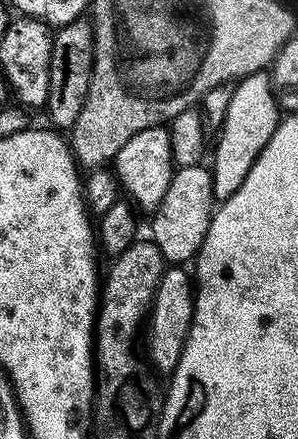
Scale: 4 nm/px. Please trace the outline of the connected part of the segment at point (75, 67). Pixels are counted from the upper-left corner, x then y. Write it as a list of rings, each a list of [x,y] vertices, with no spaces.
[[[86,17],[73,20],[69,24],[58,27],[53,34],[53,52],[49,56],[49,96],[45,113],[51,117],[50,125],[56,131],[70,131],[71,125],[77,120],[81,108],[87,99],[89,84],[93,76],[93,28]]]

